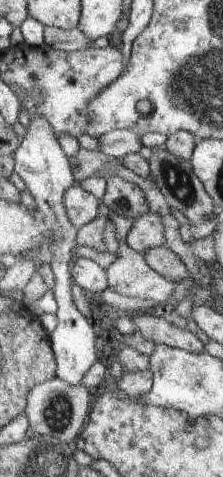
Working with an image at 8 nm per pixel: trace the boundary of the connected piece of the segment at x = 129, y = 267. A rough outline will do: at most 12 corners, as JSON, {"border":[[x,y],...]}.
{"border":[[126,240],[107,269],[110,289],[162,302],[175,291]]}

